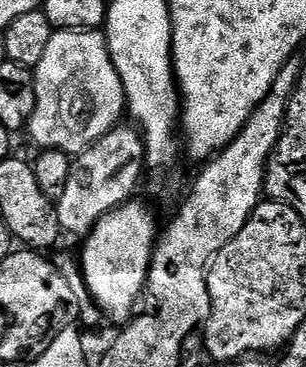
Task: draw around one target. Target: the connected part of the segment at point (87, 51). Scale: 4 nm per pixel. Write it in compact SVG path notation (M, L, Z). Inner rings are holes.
M57 31L43 59L33 70L35 79L35 111L27 133L42 150L58 149L70 155L80 155L100 137L118 128L117 121L126 112L125 92L111 63L109 48L101 31Z

